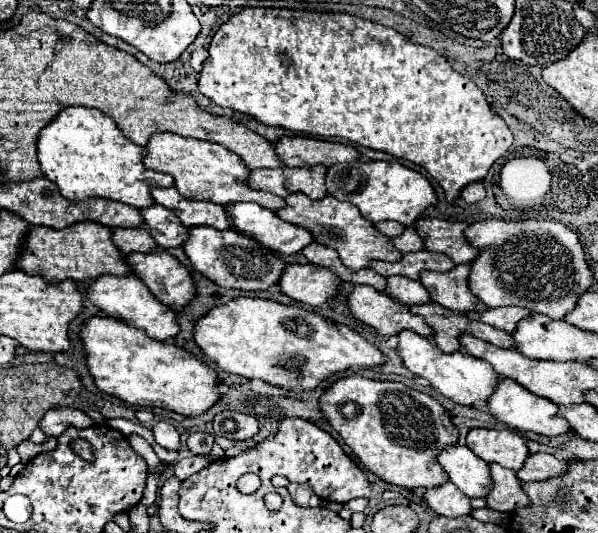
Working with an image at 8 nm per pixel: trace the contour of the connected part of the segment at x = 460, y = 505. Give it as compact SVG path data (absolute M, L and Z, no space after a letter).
M451 481L425 491L425 501L437 515L443 517L465 517L473 513L469 497L465 497Z

